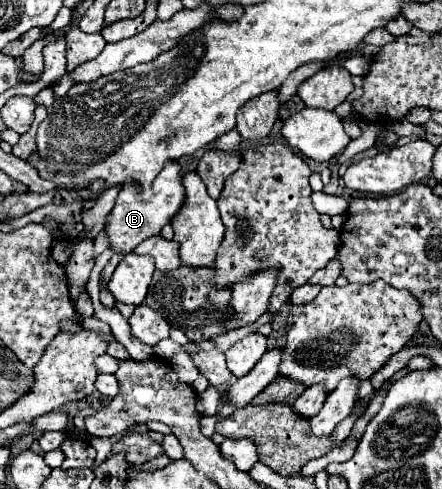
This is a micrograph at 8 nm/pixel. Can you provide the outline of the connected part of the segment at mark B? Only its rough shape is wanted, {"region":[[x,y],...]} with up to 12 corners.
{"region":[[165,163],[151,195],[127,181],[107,217],[115,253],[159,235],[181,209],[181,167]]}

